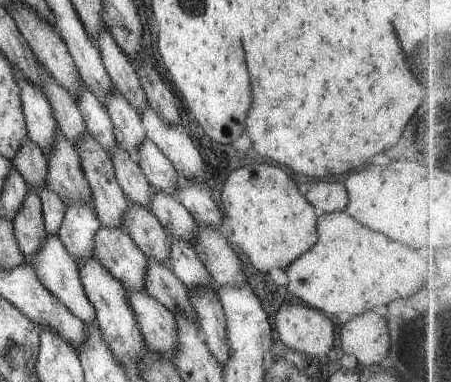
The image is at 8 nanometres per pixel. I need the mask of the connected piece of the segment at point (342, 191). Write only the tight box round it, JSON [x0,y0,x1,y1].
[305,179,349,212]

